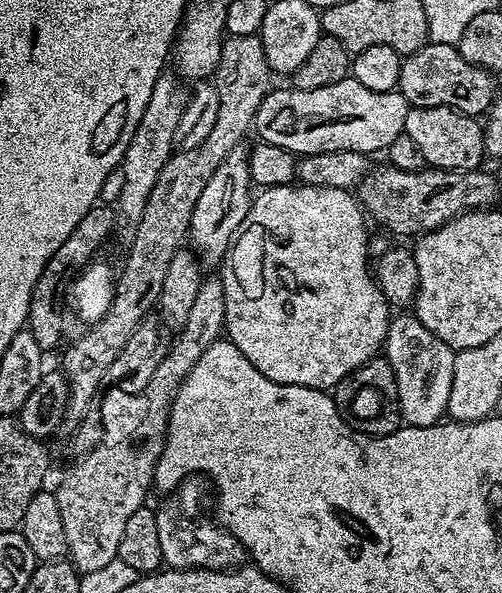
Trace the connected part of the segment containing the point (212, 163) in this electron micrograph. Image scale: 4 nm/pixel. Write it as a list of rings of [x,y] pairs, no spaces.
[[[236,35],[223,40],[220,63],[212,74],[216,95],[220,95],[216,127],[212,127],[204,143],[170,154],[168,163],[164,163],[164,171],[160,171],[160,179],[156,179],[156,187],[152,187],[152,195],[148,195],[148,207],[144,207],[144,215],[136,223],[135,229],[138,230],[134,233],[130,254],[114,282],[115,295],[111,306],[102,319],[86,329],[87,333],[80,334],[70,346],[65,346],[67,349],[61,368],[65,372],[66,382],[70,384],[67,422],[77,423],[91,412],[90,404],[93,406],[99,396],[105,373],[115,363],[120,351],[124,350],[138,325],[151,316],[150,308],[153,310],[157,306],[158,296],[164,287],[164,275],[168,275],[168,263],[172,263],[172,255],[183,248],[190,232],[196,199],[200,199],[200,191],[204,191],[216,167],[224,163],[224,155],[243,144],[242,136],[253,130],[256,111],[260,111],[260,103],[272,88],[270,80],[272,74],[264,59],[261,36]]]

